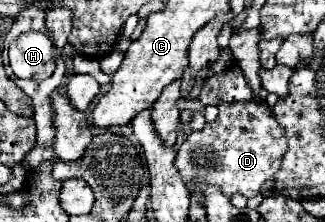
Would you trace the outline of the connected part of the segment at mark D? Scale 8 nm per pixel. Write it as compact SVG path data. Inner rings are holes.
M234 101L220 103L220 115L214 123L206 123L204 131L194 131L178 149L176 167L190 193L204 201L196 191L196 181L204 185L218 185L226 197L242 193L254 197L262 183L274 179L286 153L286 133L276 123L272 109L264 101Z

